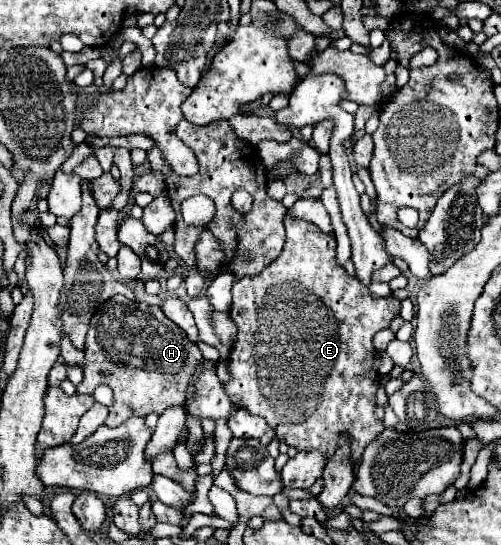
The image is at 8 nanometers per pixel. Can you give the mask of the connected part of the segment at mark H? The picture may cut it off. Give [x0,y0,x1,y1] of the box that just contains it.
[77,295,201,427]

